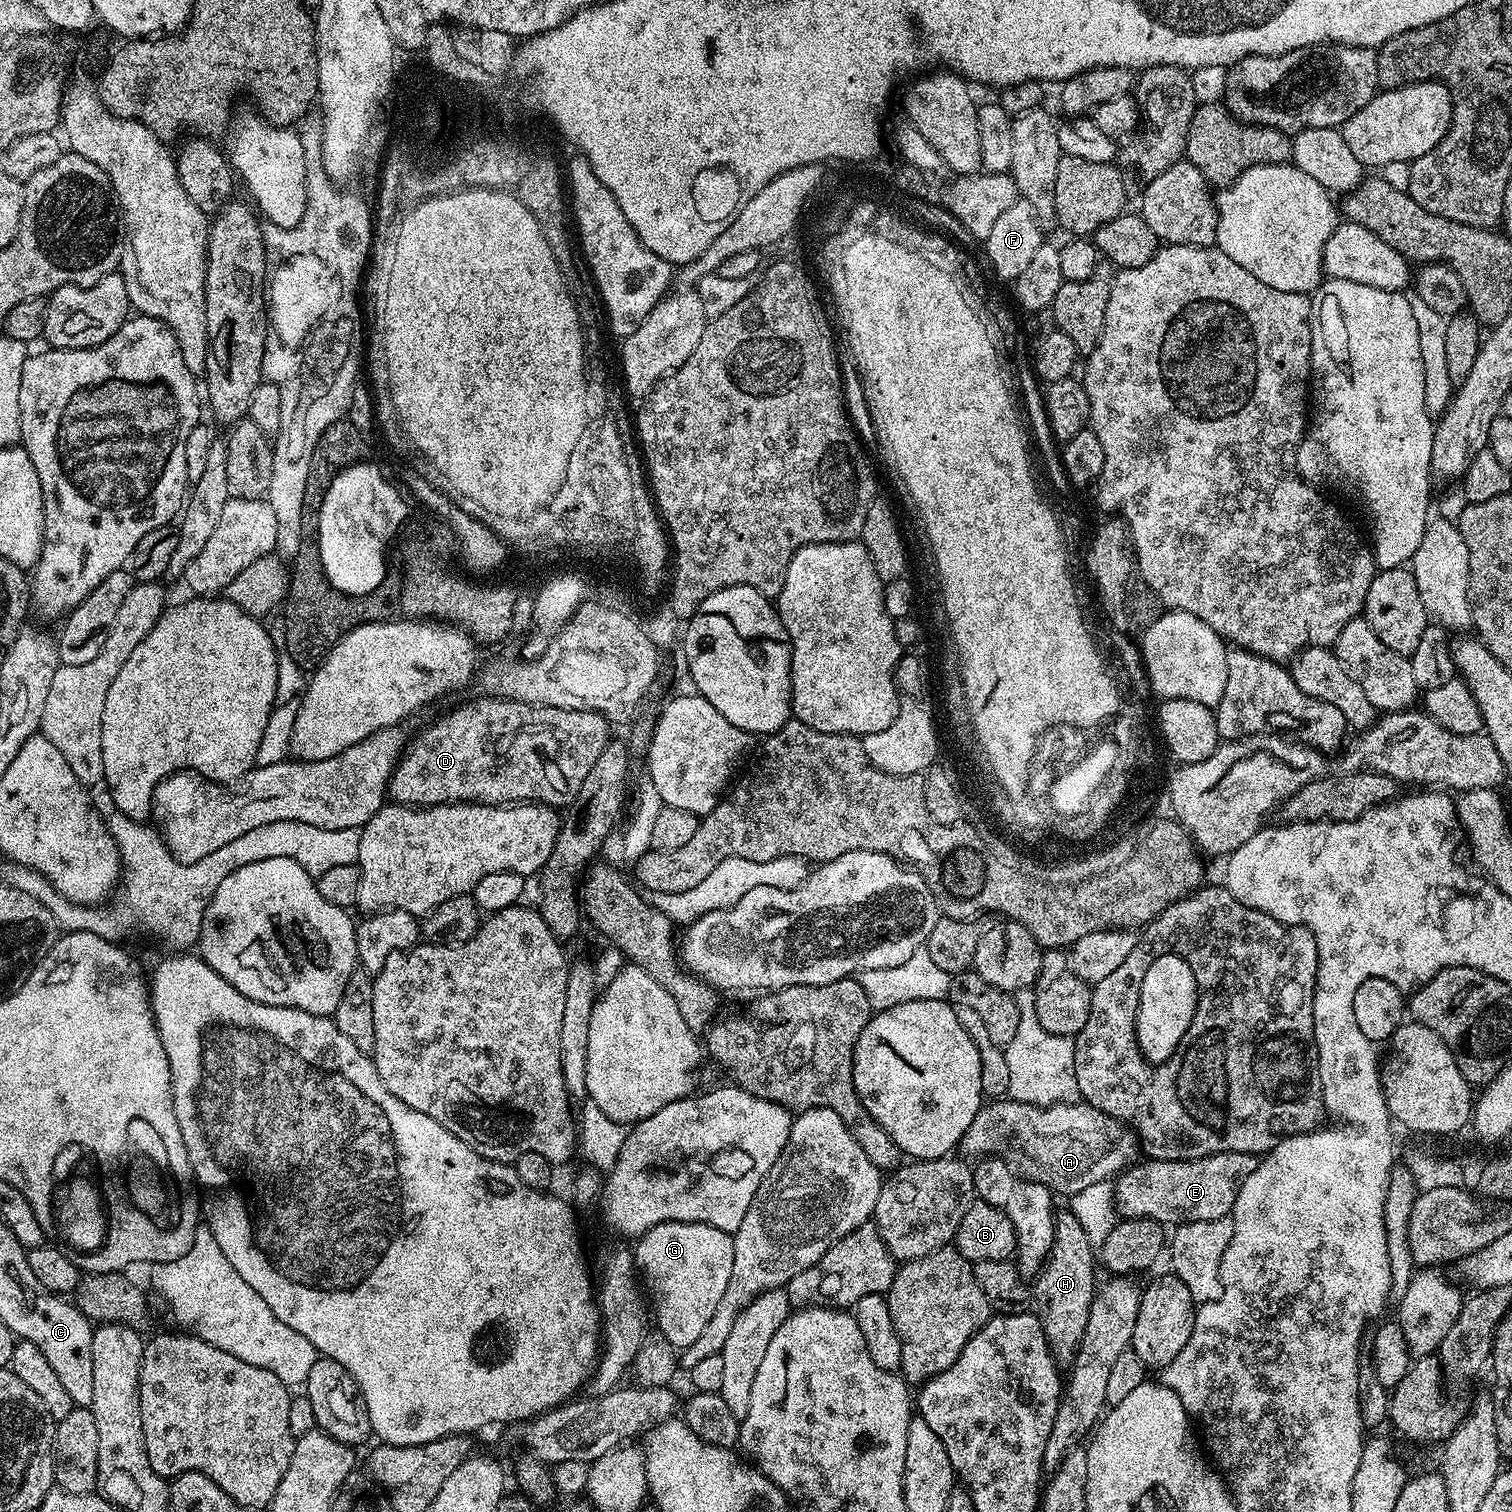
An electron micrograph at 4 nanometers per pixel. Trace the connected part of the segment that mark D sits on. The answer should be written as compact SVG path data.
M487 694L481 695L481 700L472 700L445 716L440 716L429 728L421 730L417 736L407 745L406 751L396 763L392 771L392 780L388 784L388 796L397 804L405 806L427 806L430 804L458 804L471 802L473 804L519 804L531 802L534 804L549 804L557 810L571 805L572 799L578 794L582 786L582 778L594 766L594 761L601 756L602 750L606 750L610 739L610 722L600 712L590 710L562 710L561 708L544 708L540 704L523 704L517 700L505 700Z

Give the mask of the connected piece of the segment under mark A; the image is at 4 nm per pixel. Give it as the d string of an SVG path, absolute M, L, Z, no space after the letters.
M1011 1098L993 1099L970 1122L959 1151L968 1158L998 1156L1027 1180L1045 1184L1053 1193L1081 1192L1086 1186L1115 1177L1129 1167L1138 1156L1138 1137L1119 1115L1111 1116L1092 1104L1080 1103L1039 1108L1037 1104Z

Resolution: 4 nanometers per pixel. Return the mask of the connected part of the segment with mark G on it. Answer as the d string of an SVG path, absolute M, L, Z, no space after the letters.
M671 1220L646 1230L638 1237L635 1244L634 1267L650 1297L655 1327L662 1334L666 1334L666 1338L670 1338L670 1342L677 1350L686 1349L702 1334L706 1322L710 1322L714 1310L718 1310L718 1302L722 1299L726 1285L730 1283L730 1274L734 1270L732 1236L709 1224Z

